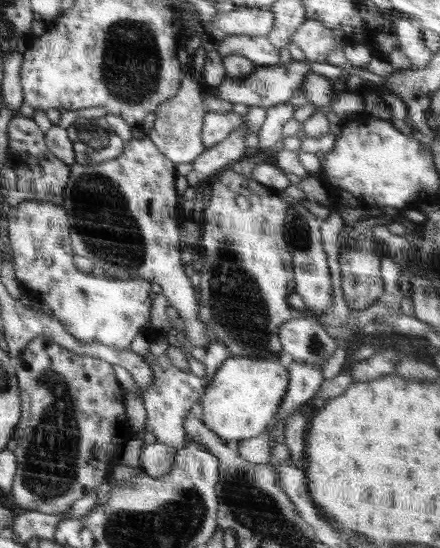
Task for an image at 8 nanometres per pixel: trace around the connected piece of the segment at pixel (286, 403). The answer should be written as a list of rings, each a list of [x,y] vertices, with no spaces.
[[[293,362],[287,370],[289,374],[288,390],[279,406],[279,412],[275,416],[275,423],[287,420],[295,411],[299,410],[303,403],[313,398],[324,380],[322,367],[310,363]]]

